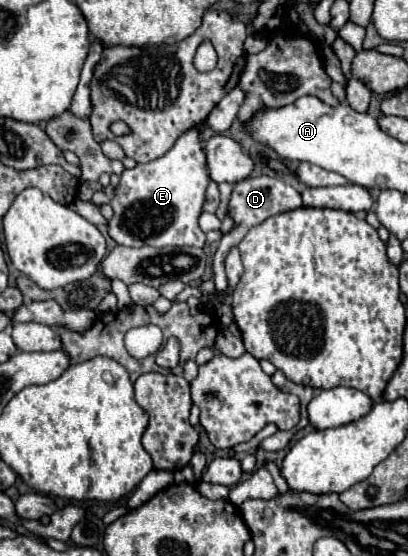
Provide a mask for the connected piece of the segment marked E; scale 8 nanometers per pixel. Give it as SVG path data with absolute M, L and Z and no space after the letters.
M190 129L180 135L166 155L124 169L110 203L114 209L114 217L108 223L110 237L126 247L204 247L206 235L198 227L198 217L202 213L208 183L210 175L200 131Z

